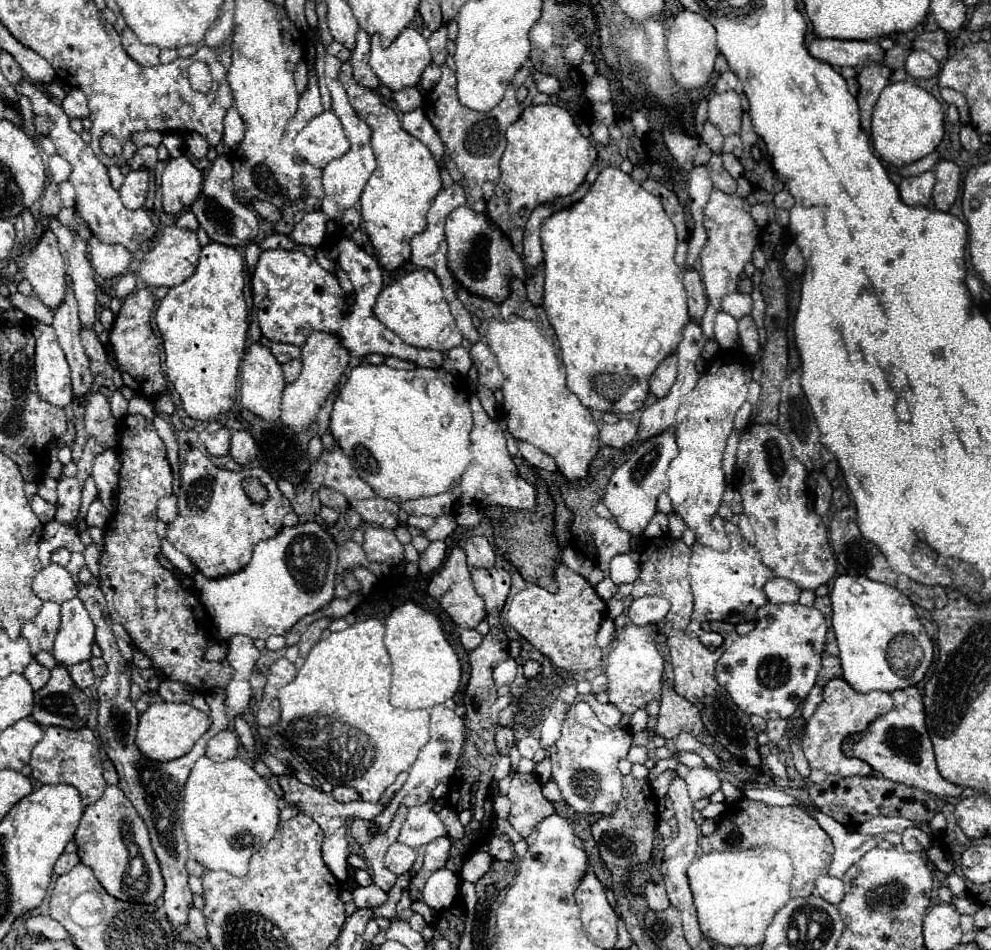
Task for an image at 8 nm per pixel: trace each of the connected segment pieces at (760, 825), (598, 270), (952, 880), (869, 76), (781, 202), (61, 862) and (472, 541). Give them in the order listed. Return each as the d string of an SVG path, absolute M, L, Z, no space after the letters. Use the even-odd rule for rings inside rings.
M740 799L736 805L736 833L740 837L738 847L774 847L792 857L796 871L792 877L792 893L798 897L812 895L814 881L830 869L834 853L832 839L818 821L800 807L770 807L758 801Z
M604 167L598 175L598 179L592 183L588 193L576 201L574 205L560 209L544 219L540 229L542 239L542 251L544 251L544 309L548 315L548 321L552 323L558 343L560 343L560 355L562 363L566 367L568 375L568 389L582 401L584 407L594 411L610 411L610 413L632 413L636 409L644 407L644 401L648 397L648 381L658 363L676 351L684 323L688 323L688 305L686 305L686 291L682 283L682 269L674 261L676 253L676 229L670 217L664 213L662 203L656 195L642 189L640 183L632 181L630 175L622 173L618 167Z
M952 871L948 875L948 887L954 893L954 897L964 897L966 895L966 883L964 883L964 879L956 871Z
M874 63L874 65L866 65L866 67L858 75L858 83L860 83L858 105L860 105L862 127L868 131L870 129L872 107L876 105L876 99L880 97L880 91L890 83L890 69L884 63Z
M782 189L780 193L776 193L774 195L774 205L776 207L782 207L782 209L790 209L794 205L794 199L792 199L790 191L788 189Z
M64 853L58 861L56 861L56 867L54 867L54 873L56 875L62 875L62 873L68 873L76 863L78 863L78 855L76 853Z
M470 537L464 543L470 567L494 567L494 549L486 537Z

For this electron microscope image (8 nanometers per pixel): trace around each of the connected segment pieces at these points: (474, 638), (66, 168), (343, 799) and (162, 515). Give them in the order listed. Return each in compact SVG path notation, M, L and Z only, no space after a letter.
M464 629L462 635L460 635L460 641L462 641L466 651L472 651L482 643L482 635L476 629Z
M52 155L48 159L48 173L50 173L50 179L54 183L68 181L68 177L70 177L70 163L66 159L62 159L60 155Z
M334 787L332 797L334 797L336 801L340 801L340 803L348 803L348 801L356 801L356 799L360 799L358 791L352 789L352 787Z
M168 495L158 503L158 519L164 523L172 523L178 517L178 507L176 507L176 497Z

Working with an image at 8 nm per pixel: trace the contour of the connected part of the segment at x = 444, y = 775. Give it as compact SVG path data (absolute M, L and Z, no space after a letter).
M436 705L430 713L430 741L422 747L416 763L410 767L408 771L408 781L404 783L404 787L394 795L394 799L388 803L388 807L372 821L376 825L378 831L384 831L384 827L388 827L388 823L392 821L396 809L400 805L406 807L414 807L414 805L424 805L428 799L432 799L432 791L436 789L438 783L446 783L456 769L462 745L464 745L464 721L462 717L458 717L452 709L444 707L444 705Z

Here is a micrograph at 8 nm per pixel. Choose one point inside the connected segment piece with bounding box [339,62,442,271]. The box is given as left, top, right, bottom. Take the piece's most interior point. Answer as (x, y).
(394, 203)

